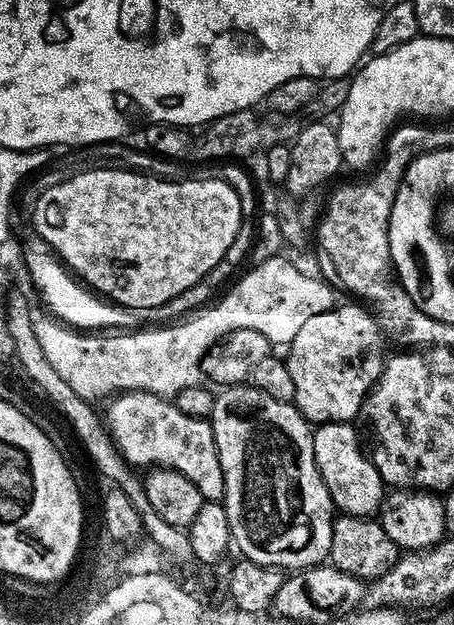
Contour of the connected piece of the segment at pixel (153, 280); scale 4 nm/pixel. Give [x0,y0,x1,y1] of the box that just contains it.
[32,168,242,308]

